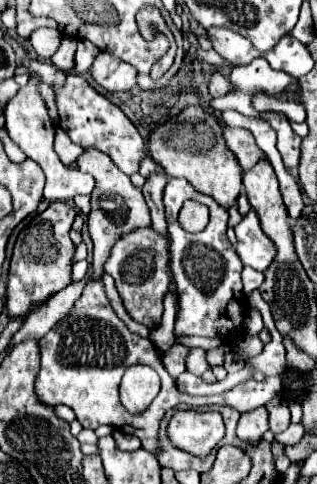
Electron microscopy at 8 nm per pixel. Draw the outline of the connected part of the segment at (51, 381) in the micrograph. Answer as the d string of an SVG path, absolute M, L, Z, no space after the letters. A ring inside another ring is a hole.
M101 282L87 284L87 290L75 302L73 310L45 334L45 338L39 342L39 348L41 348L41 372L37 374L35 390L37 390L37 398L43 404L47 406L65 404L73 408L83 428L97 428L101 424L109 424L113 428L125 430L125 434L137 436L143 442L143 448L155 454L157 454L159 420L167 410L179 404L189 404L189 406L227 404L239 412L249 412L263 406L265 402L269 402L269 398L275 398L281 392L279 376L265 378L265 382L247 380L219 396L197 398L179 392L175 380L163 368L159 352L151 346L151 340L129 332L127 326L115 316L103 292ZM131 364L147 364L161 376L161 392L157 394L153 404L141 414L127 412L125 406L119 402L119 382L125 368Z

